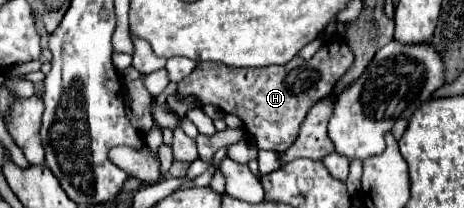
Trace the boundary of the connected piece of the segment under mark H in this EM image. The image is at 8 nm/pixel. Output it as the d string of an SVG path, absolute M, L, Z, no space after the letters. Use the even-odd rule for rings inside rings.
M333 41L333 43L325 43L311 61L303 61L299 57L293 57L287 65L273 65L273 67L261 67L261 69L243 69L243 67L225 67L223 63L199 63L195 67L195 71L191 75L187 75L183 81L179 81L179 93L181 95L193 95L197 97L201 103L213 103L217 105L223 113L233 113L237 117L243 119L245 129L249 129L247 133L253 137L253 141L257 143L259 149L271 149L271 151L287 151L293 141L297 139L297 131L301 121L305 119L307 111L321 99L325 99L329 95L329 91L333 89L333 83L349 69L349 65L353 63L353 55L351 51L345 47L345 41Z

